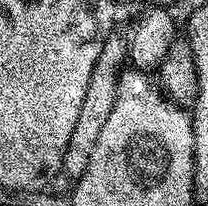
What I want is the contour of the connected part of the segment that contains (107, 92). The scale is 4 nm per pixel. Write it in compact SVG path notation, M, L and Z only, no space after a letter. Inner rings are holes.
M113 34L105 42L105 46L101 46L97 66L93 66L93 74L89 74L89 90L85 90L85 102L81 102L81 114L77 114L73 134L69 134L69 146L65 146L65 154L59 163L59 176L62 179L77 182L85 174L93 158L93 150L97 150L97 138L101 138L101 130L105 130L109 114L113 114L113 106L119 93L119 78L125 68L123 60L125 64L128 52L129 40L126 35Z

